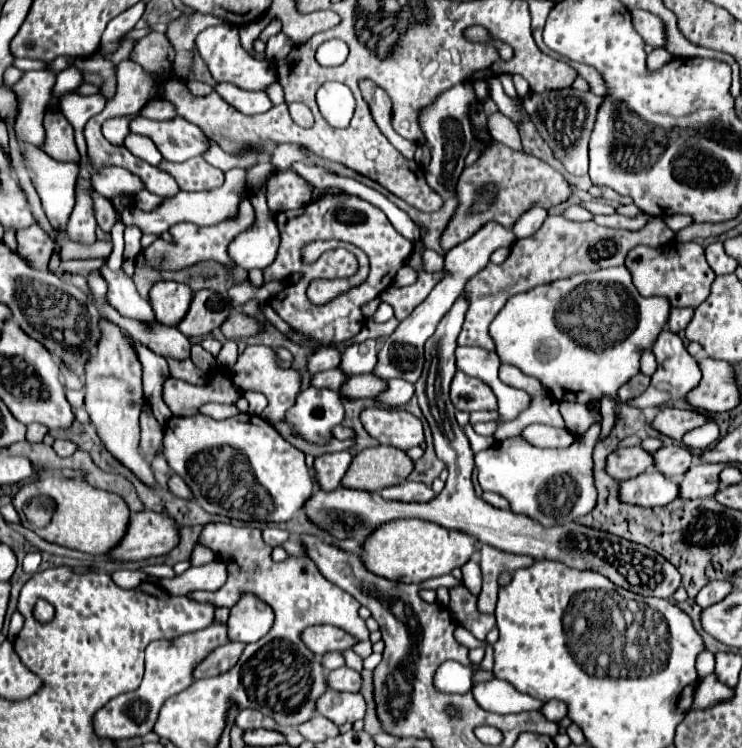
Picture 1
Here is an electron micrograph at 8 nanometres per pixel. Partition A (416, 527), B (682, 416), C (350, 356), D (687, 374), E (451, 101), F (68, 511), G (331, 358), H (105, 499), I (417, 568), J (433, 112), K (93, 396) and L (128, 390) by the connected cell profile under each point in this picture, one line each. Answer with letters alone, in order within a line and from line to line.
A I
B
C
D
E J
F H
G
K L

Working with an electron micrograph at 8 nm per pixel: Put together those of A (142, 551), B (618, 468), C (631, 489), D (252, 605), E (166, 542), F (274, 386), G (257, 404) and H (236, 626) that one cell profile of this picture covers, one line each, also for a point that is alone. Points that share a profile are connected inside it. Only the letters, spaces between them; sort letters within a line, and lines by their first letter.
A E
B
C
D H
F
G

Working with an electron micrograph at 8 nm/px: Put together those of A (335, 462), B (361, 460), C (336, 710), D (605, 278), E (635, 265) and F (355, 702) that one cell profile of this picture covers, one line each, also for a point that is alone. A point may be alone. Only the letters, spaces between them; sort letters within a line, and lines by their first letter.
A
B
C F
D
E

